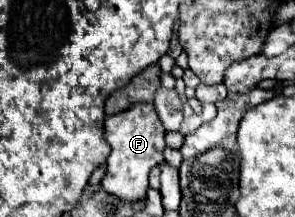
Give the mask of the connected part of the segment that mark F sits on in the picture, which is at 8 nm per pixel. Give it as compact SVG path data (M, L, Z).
M135 103L127 111L105 117L105 139L111 145L111 155L107 159L107 173L101 181L103 189L119 199L137 201L145 199L149 183L149 171L163 163L165 149L165 129L159 121L157 109L153 103Z

